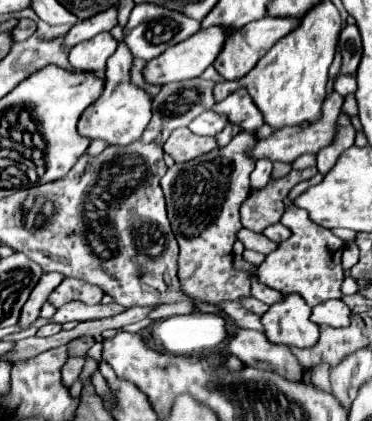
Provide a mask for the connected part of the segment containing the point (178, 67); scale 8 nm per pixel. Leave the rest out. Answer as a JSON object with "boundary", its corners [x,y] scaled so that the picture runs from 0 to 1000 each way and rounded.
{"boundary":[[[556,67],[556,71],[535,71],[530,81],[519,81],[513,90],[465,105],[460,114],[449,114],[449,124],[427,128],[417,143],[401,143],[395,157],[384,162],[384,185],[401,200],[422,200],[438,204],[449,195],[487,195],[487,190],[508,190],[508,185],[530,185],[551,171],[551,162],[562,162],[573,152],[573,143],[583,138],[583,128],[599,114],[610,81],[594,67]]]}

